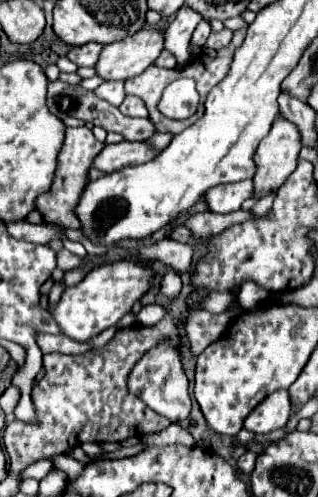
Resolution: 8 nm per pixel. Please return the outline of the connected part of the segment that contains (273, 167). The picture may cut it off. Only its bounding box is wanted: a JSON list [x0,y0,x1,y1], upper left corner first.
[254,112,302,198]

